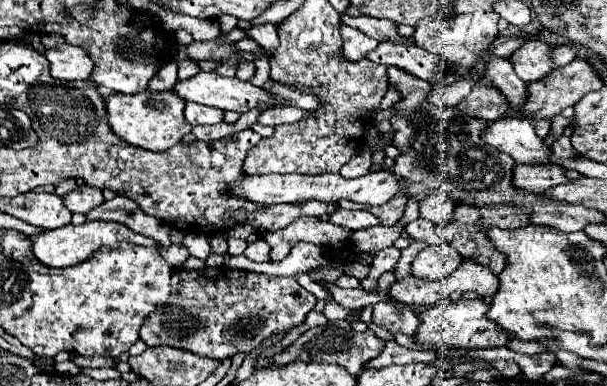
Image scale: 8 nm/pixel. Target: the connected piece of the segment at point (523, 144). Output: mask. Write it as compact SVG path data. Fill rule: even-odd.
M505 116L491 122L483 132L483 142L521 164L545 164L551 154L551 148L533 132L533 124L525 118Z

